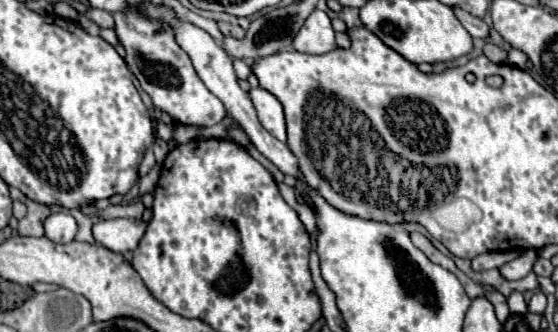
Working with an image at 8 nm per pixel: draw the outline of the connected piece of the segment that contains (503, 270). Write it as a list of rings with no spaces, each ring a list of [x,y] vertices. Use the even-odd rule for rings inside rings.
[[[526,249],[522,257],[510,261],[510,263],[504,263],[500,267],[500,275],[504,279],[508,279],[508,281],[522,279],[522,277],[526,277],[532,271],[532,265],[534,265],[536,259],[538,259],[538,251],[536,249]]]

